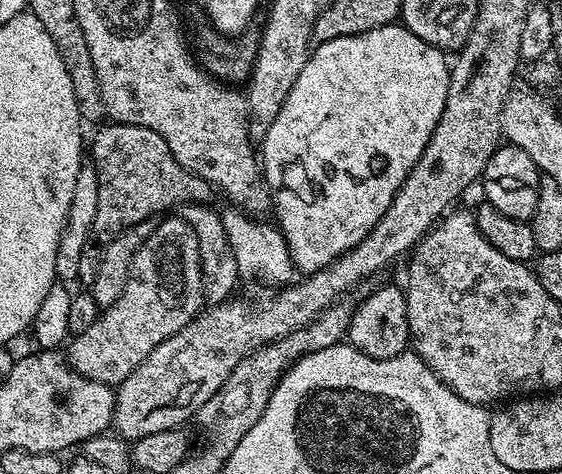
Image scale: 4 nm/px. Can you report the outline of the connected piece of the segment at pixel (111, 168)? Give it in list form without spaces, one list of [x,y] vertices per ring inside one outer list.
[[[109,122],[94,132],[91,163],[97,171],[99,207],[95,210],[92,235],[101,242],[113,240],[145,220],[153,220],[156,212],[168,213],[187,204],[212,201],[209,199],[215,193],[214,185],[179,166],[167,142],[155,130]]]

